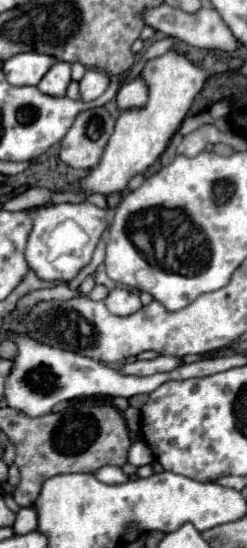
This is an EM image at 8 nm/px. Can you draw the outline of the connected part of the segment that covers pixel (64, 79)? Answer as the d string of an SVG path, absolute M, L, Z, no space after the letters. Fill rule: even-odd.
M55 63L47 75L39 81L39 89L45 95L53 95L53 97L61 97L67 93L67 87L71 83L71 63Z

